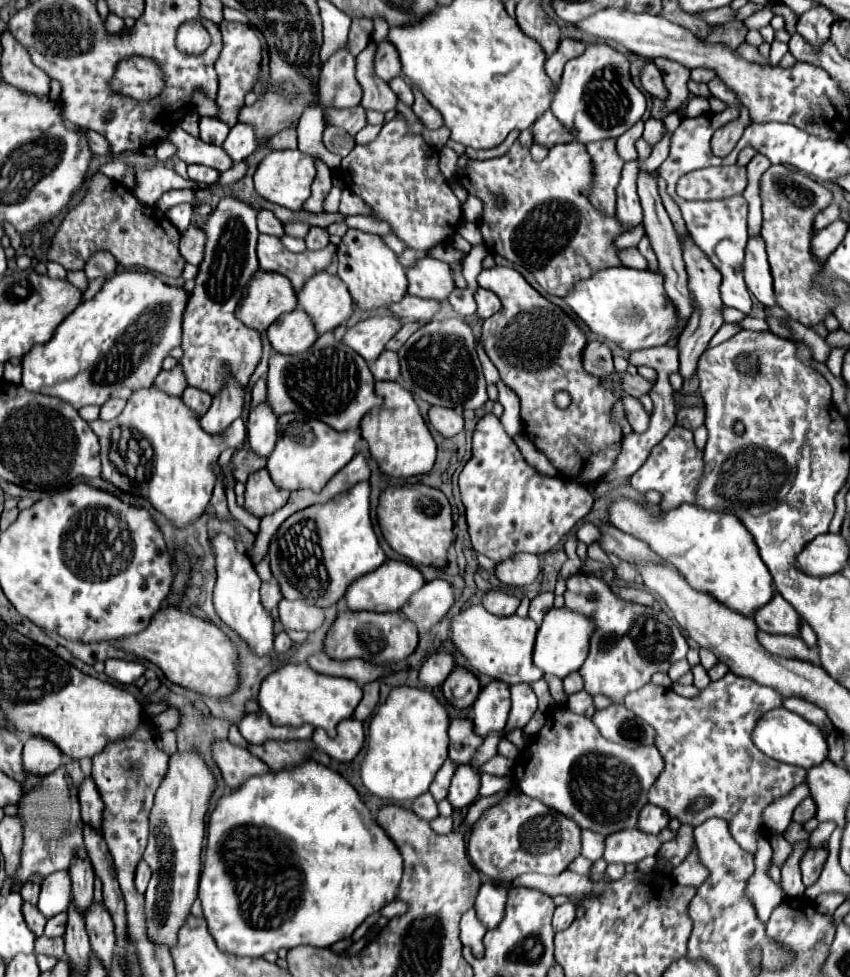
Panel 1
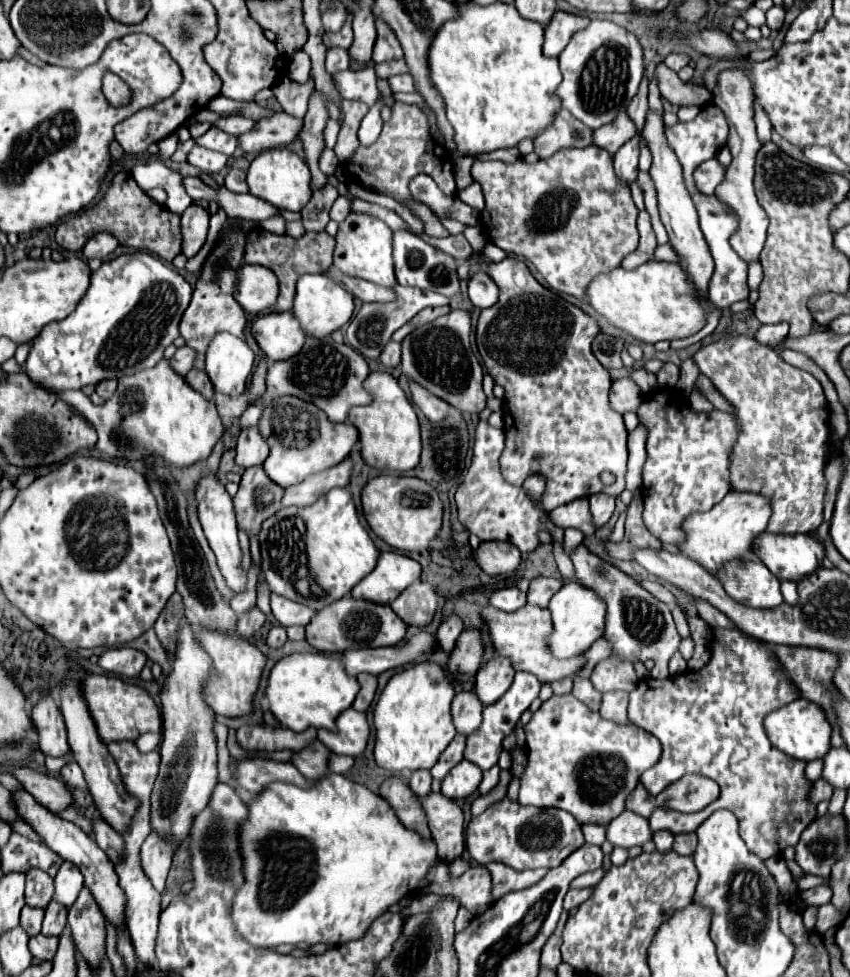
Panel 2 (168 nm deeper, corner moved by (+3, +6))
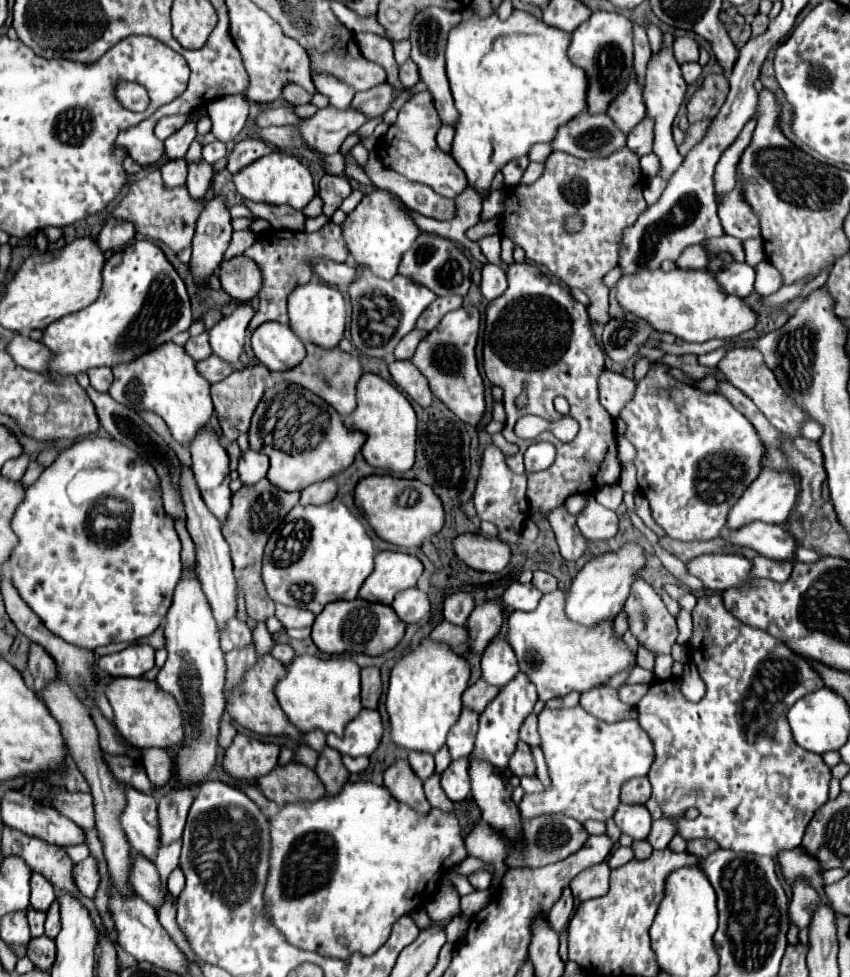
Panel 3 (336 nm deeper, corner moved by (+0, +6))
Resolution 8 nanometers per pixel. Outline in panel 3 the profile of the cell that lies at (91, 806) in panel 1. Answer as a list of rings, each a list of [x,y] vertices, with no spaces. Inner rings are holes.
[[[135,853],[135,861],[129,873],[129,883],[133,891],[141,895],[147,903],[151,903],[155,909],[159,909],[163,901],[169,897],[169,891],[161,891],[161,881],[155,863],[139,853]]]

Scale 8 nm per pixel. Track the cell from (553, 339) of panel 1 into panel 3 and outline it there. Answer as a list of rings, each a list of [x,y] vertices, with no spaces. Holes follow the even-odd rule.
[[[511,263],[507,267],[507,281],[509,287],[507,291],[491,301],[487,305],[487,325],[485,325],[485,335],[483,335],[483,369],[487,379],[503,389],[503,405],[505,405],[505,429],[503,429],[503,437],[509,443],[517,443],[519,445],[519,453],[505,457],[507,465],[511,467],[513,473],[525,473],[523,469],[523,453],[525,449],[533,443],[533,441],[551,441],[557,447],[557,459],[555,463],[539,473],[529,473],[527,475],[527,499],[531,509],[539,509],[539,511],[553,511],[555,507],[559,507],[569,495],[575,493],[597,493],[601,487],[605,485],[619,485],[621,481],[621,461],[617,457],[617,435],[615,435],[615,421],[613,417],[603,409],[603,405],[599,403],[599,391],[597,391],[597,377],[601,375],[601,371],[605,369],[605,359],[603,353],[595,341],[593,329],[591,329],[591,319],[587,313],[587,307],[583,303],[579,303],[567,289],[563,289],[557,283],[551,283],[547,277],[543,281],[543,273],[531,265],[531,263]],[[521,391],[525,391],[527,395],[527,405],[519,407],[515,401],[521,395]],[[557,395],[567,397],[571,411],[569,417],[573,417],[575,421],[579,421],[579,433],[571,443],[561,443],[551,431],[543,431],[537,439],[533,441],[523,441],[513,433],[513,427],[517,423],[519,417],[523,415],[539,415],[545,421],[555,421],[561,419],[563,415],[555,411],[553,407],[553,399]]]

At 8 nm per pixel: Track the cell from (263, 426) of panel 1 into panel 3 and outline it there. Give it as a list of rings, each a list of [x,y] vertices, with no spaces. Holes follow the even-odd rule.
[[[247,449],[241,453],[239,457],[239,479],[243,481],[243,485],[253,485],[257,483],[261,477],[267,475],[269,469],[269,457],[261,451],[253,451]]]

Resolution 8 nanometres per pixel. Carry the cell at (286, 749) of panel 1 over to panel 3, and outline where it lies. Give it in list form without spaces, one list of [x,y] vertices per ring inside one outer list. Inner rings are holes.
[[[325,747],[325,751],[321,751],[315,773],[325,785],[327,795],[337,795],[349,779],[349,771],[341,763],[341,755],[331,747]]]

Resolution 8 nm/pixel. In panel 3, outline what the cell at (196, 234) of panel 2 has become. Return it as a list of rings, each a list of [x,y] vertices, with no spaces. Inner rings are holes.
[[[205,161],[189,165],[189,177],[187,177],[187,189],[193,201],[205,201],[207,189],[213,181],[213,167]]]

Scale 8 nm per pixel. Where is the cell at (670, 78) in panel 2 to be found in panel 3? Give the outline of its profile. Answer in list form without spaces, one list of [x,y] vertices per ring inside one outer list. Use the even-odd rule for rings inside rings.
[[[707,75],[701,83],[701,87],[697,87],[697,91],[691,95],[689,103],[687,103],[687,117],[689,123],[701,121],[705,117],[715,117],[717,111],[721,109],[721,105],[725,103],[729,93],[729,83],[725,81],[725,77],[719,75]]]

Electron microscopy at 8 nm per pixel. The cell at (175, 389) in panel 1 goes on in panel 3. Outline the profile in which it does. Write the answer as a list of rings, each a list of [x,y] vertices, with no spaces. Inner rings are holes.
[[[201,333],[199,337],[191,337],[185,343],[185,351],[193,357],[193,361],[201,361],[207,359],[211,355],[211,347],[209,347],[209,335]]]

